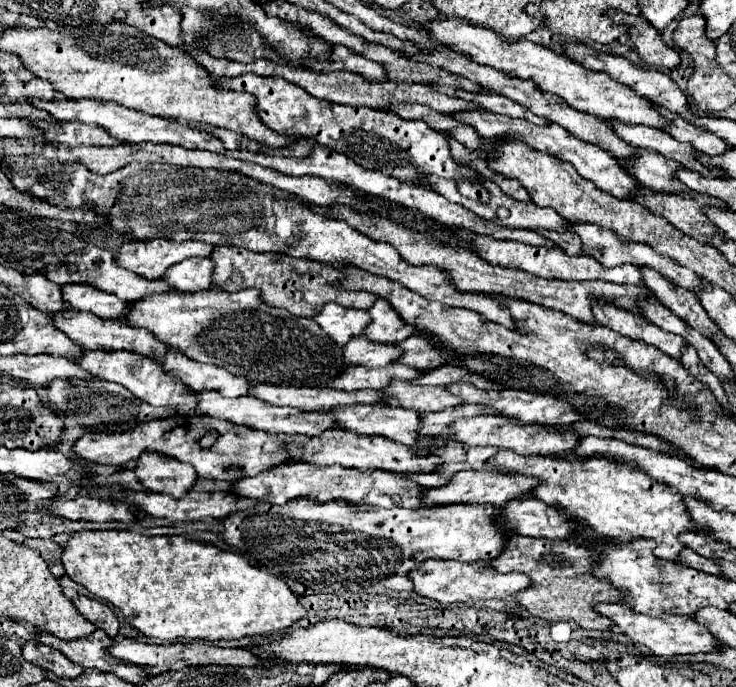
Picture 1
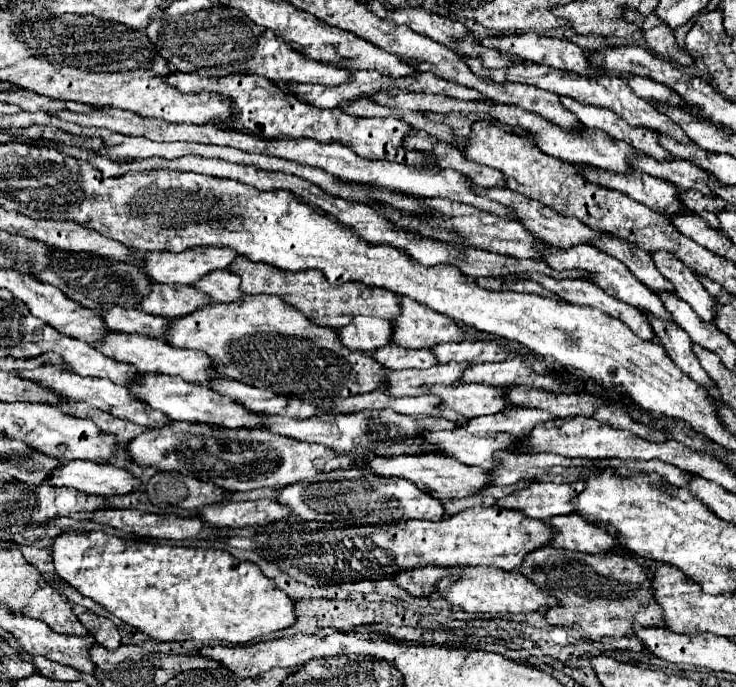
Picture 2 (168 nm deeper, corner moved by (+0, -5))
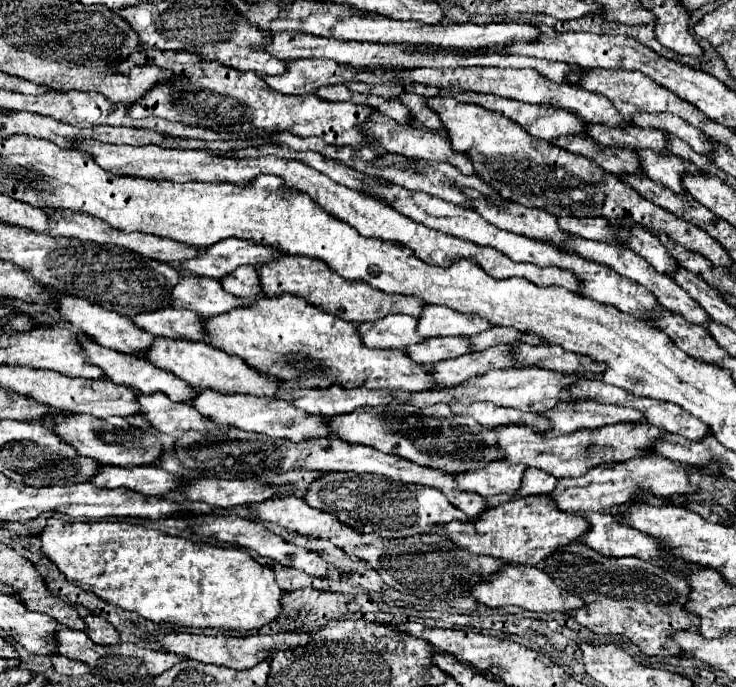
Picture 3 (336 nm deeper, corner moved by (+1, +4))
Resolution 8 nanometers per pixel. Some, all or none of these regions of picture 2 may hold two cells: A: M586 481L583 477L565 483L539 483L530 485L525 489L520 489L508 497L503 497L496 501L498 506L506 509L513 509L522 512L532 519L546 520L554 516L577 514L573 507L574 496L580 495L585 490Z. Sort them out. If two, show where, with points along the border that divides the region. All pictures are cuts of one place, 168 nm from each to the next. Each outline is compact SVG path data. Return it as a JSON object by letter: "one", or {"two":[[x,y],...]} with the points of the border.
{"A":"one"}

